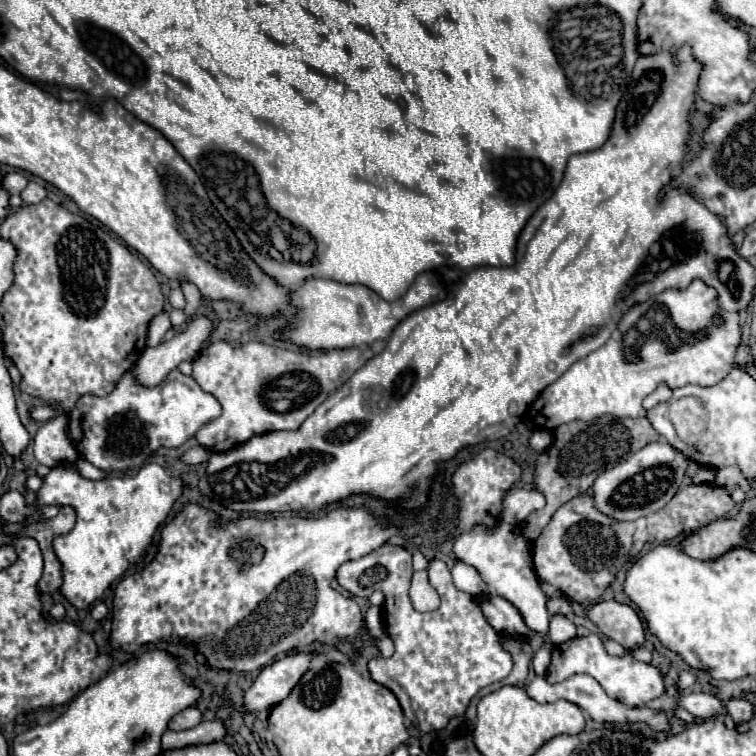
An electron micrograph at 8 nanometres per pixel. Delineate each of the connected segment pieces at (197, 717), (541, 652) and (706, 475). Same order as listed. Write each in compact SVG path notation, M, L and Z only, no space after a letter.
M188 707L184 711L180 711L178 715L174 715L168 723L168 729L172 731L184 731L184 729L192 729L202 721L202 713L196 707Z
M542 643L542 647L538 649L538 653L534 653L532 659L532 667L536 671L536 675L546 675L546 669L550 665L550 653L552 653L552 645L550 643Z
M698 465L698 471L690 479L692 483L714 483L716 469L706 469L704 465Z

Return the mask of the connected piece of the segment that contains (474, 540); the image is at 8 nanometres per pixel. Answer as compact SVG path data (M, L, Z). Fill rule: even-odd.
M500 523L494 529L474 527L470 533L456 537L454 541L456 559L472 565L480 573L480 577L488 585L490 595L500 595L510 603L514 603L532 631L546 633L550 615L546 611L546 595L542 593L540 581L534 573L534 567L530 565L530 553L532 547L526 541L526 537L518 533L516 525L508 525L508 523Z

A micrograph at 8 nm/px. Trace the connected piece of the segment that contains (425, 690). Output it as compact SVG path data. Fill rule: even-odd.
M386 543L360 559L344 563L336 577L338 583L352 595L366 597L376 589L384 593L384 625L396 651L388 659L370 659L368 671L374 681L396 695L404 715L422 733L444 729L452 717L464 715L470 699L482 687L502 681L512 671L512 657L502 645L502 635L496 633L486 621L476 597L454 587L450 569L442 559L432 559L428 565L430 585L440 597L440 607L428 613L420 613L412 607L408 595L412 579L412 553L406 547ZM374 565L378 569L370 569Z

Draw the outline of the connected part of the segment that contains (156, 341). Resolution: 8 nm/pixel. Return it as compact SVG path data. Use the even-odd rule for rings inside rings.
M162 311L162 313L154 315L152 321L150 321L146 345L148 345L148 347L158 347L170 327L172 327L172 323L170 323L170 317L168 317L168 311Z

